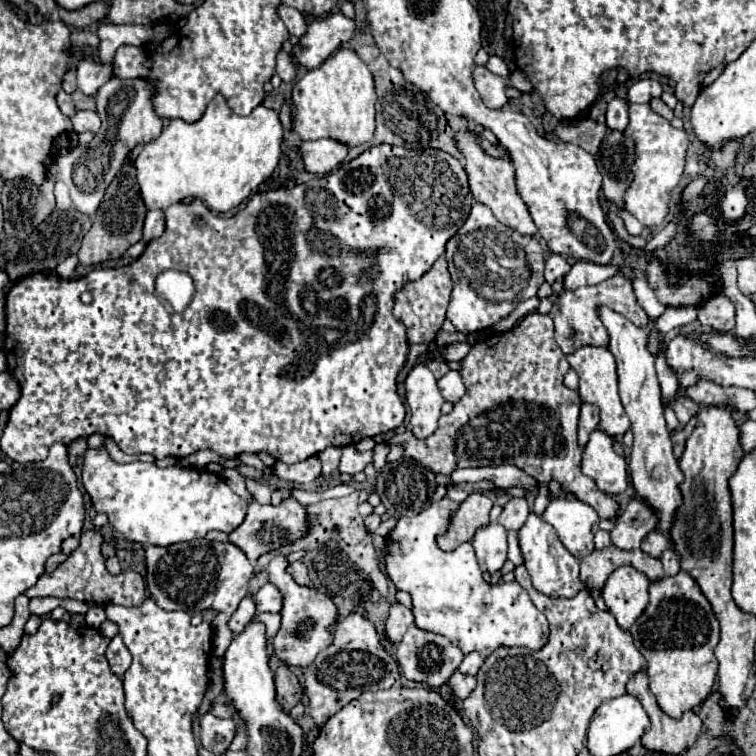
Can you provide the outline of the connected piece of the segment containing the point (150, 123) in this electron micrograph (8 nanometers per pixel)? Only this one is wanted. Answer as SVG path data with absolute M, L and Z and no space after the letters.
M110 78L96 94L96 112L102 118L102 128L94 136L94 142L86 146L86 154L72 164L70 170L58 170L56 172L56 160L50 164L50 176L54 180L62 180L70 188L70 198L74 202L74 208L92 216L106 192L106 186L112 182L120 166L124 164L128 152L144 142L148 144L162 132L162 118L156 114L152 98L154 98L154 84L148 78Z

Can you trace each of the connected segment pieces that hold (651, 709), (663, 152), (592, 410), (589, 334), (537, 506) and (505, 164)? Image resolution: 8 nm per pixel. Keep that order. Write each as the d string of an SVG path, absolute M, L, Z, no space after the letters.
M638 672L638 674L634 674L634 676L630 678L630 682L628 682L628 694L636 696L636 698L642 702L642 706L644 706L648 718L650 718L650 724L652 724L652 726L650 726L650 730L642 736L642 744L644 744L648 750L666 752L666 754L682 754L682 752L686 752L686 750L698 740L698 736L702 734L702 720L698 718L696 712L686 712L682 718L670 718L670 716L658 706L654 694L652 694L650 688L648 688L648 676L646 676L646 672Z
M630 104L630 124L624 132L636 142L636 162L632 166L636 176L624 196L626 210L636 216L644 228L658 228L664 224L670 212L672 192L682 180L688 136L684 130L672 128L668 120L654 114L648 104Z
M582 404L580 420L578 420L578 444L584 446L588 442L590 432L598 428L598 408L594 404Z
M616 274L614 278L600 282L596 286L584 286L584 288L576 288L576 290L566 290L562 286L562 282L564 282L564 276L560 276L552 284L552 294L556 296L556 302L552 304L552 310L548 312L548 316L554 320L556 342L564 354L574 354L574 350L580 350L582 346L606 346L606 342L610 342L610 334L606 334L606 326L602 326L602 320L598 314L600 306L606 306L606 308L622 314L624 318L634 322L638 328L646 326L646 322L648 322L644 308L636 300L632 280L624 274Z
M542 483L538 488L538 495L534 502L534 511L536 514L541 515L544 510L546 509L546 506L549 503L548 499L548 488L545 483Z
M464 130L464 132L458 132L454 134L454 144L458 146L458 150L464 154L464 168L468 172L468 182L470 182L470 190L476 198L476 202L488 206L494 216L506 224L508 228L520 232L520 234L530 234L534 236L536 234L536 226L530 218L530 212L526 208L526 204L522 202L522 198L518 196L518 190L516 190L516 184L514 184L514 166L512 166L512 160L504 154L502 158L492 158L488 156L480 146L478 146L478 140L480 138L486 138L488 142L494 142L496 144L496 136L488 130L482 130L482 132L476 132L476 130Z

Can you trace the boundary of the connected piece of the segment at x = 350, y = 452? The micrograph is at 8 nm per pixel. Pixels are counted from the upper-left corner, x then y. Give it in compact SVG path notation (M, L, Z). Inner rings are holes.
M344 446L338 470L346 474L356 474L362 472L370 462L372 462L372 452L356 452L354 446Z

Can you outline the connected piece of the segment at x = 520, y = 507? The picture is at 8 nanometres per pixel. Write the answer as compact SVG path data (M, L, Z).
M514 498L504 506L498 522L506 528L506 532L510 532L510 530L518 532L524 526L528 514L530 514L530 510L528 510L526 498Z

